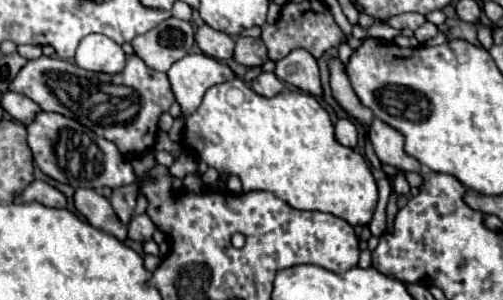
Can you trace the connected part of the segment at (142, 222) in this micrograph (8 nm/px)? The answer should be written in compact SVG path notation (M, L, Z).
M144 213L144 215L134 215L132 221L128 223L128 237L132 241L150 241L152 233L156 231L156 225L152 223L152 219Z

